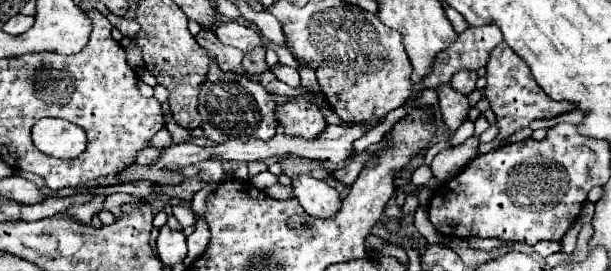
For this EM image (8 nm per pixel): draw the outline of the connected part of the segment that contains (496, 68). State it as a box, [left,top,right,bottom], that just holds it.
[477,41,575,155]

